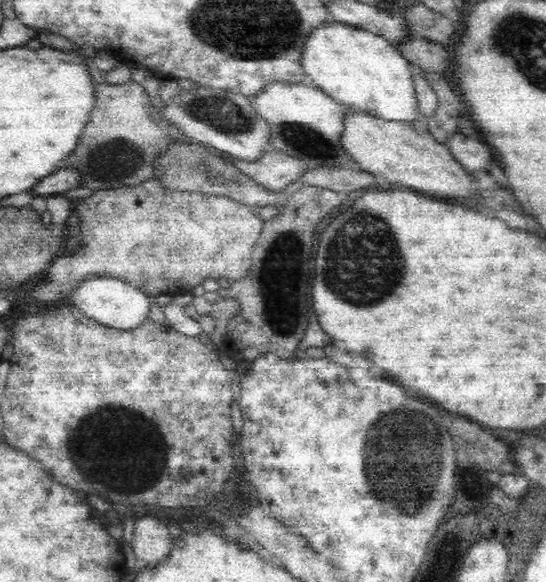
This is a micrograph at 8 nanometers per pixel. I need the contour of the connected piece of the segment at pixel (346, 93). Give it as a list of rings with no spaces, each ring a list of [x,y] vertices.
[[[343,23],[329,24],[308,40],[304,67],[317,87],[348,106],[349,114],[361,113],[409,127],[415,122],[427,122],[428,126],[428,117],[419,106],[415,65],[384,36]]]

